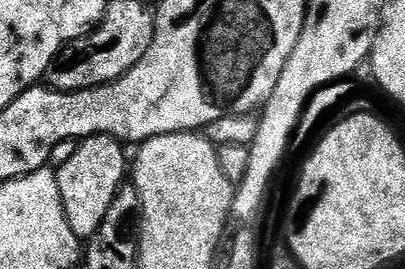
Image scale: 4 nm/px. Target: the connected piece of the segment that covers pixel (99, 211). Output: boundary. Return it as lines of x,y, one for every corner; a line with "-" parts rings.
87,136
79,143
76,154
72,154
72,158
68,158
68,162
64,162
57,169
60,198
64,202
64,214
68,218
68,226
72,226
72,234
76,234
83,242
89,241
90,237
96,234
96,230
100,230
100,222
104,222
104,214
108,214
112,198
116,198
119,188
127,179
128,156
126,160
125,150
127,151
112,136

